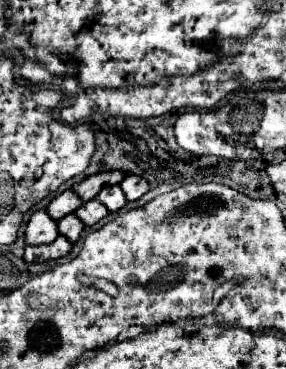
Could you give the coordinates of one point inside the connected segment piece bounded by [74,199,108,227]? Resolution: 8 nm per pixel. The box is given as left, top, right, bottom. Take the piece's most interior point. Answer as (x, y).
(91, 212)

